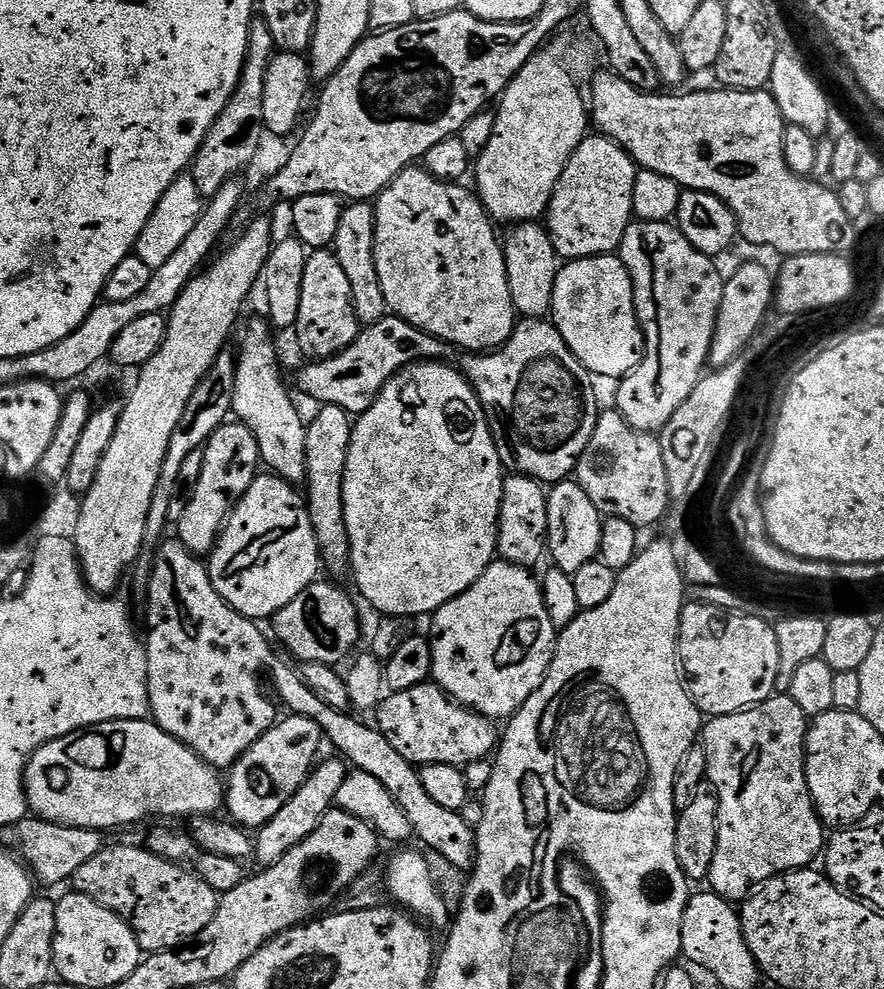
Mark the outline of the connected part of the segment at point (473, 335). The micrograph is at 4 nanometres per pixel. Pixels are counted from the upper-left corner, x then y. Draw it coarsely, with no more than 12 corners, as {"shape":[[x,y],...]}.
{"shape":[[424,166],[374,200],[391,315],[483,354],[518,313],[479,195]]}

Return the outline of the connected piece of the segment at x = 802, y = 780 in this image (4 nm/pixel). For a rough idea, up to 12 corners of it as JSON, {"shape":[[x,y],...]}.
{"shape":[[791,696],[703,725],[711,891],[815,865],[810,717]]}

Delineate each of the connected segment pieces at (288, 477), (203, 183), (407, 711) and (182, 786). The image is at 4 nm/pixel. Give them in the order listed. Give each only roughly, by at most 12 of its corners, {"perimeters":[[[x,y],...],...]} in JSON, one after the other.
{"perimeters":[[[267,319],[238,351],[232,412],[260,459],[307,481],[306,434]],[[252,21],[238,86],[190,169],[207,198],[266,137],[262,94],[278,49]],[[435,682],[388,692],[375,727],[406,762],[489,759],[497,725]],[[151,719],[46,742],[39,819],[124,828],[221,811],[226,784]]]}

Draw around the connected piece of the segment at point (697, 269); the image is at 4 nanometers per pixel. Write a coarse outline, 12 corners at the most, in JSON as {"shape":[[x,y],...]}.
{"shape":[[672,222],[629,224],[644,360],[614,407],[656,434],[706,375],[725,277]]}

